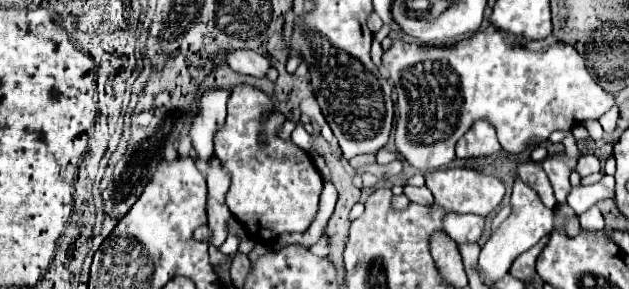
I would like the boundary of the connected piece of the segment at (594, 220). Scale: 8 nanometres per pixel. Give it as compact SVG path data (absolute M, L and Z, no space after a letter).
M592 205L588 211L580 215L580 225L584 229L604 229L604 217L596 205Z

